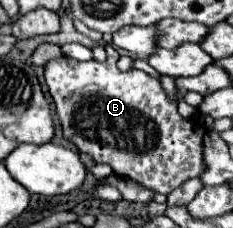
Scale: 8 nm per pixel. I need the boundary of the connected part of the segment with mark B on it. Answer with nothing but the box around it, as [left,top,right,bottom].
[44,46,204,194]

